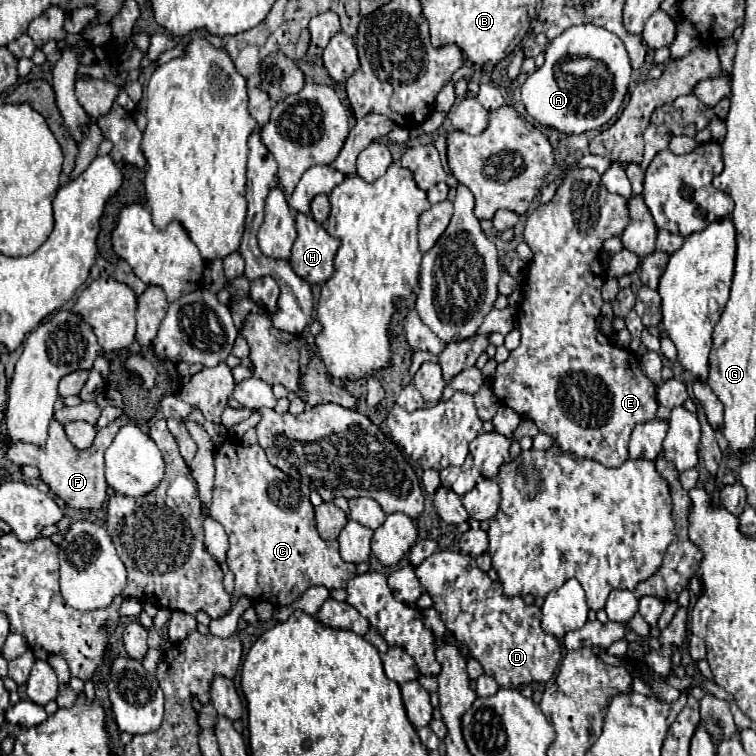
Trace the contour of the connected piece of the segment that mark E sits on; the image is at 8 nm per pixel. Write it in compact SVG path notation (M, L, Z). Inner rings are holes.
M568 166L564 170L564 178L562 178L562 184L558 186L554 198L548 202L548 204L542 204L538 206L526 220L526 226L524 226L524 242L530 246L530 250L534 252L534 258L532 262L528 264L528 274L526 274L526 296L524 296L524 304L518 306L518 326L520 326L520 334L522 334L522 340L520 340L520 346L516 350L510 352L508 360L498 364L496 368L496 374L492 378L492 392L496 394L496 398L512 408L514 412L518 412L522 418L530 418L532 422L536 422L536 426L540 428L540 432L546 432L550 436L554 436L556 440L556 446L564 452L572 452L580 458L590 458L590 460L596 460L608 468L618 468L622 466L626 460L628 460L628 442L630 442L630 434L634 430L636 424L642 424L642 422L652 422L656 418L656 412L658 412L658 402L656 402L656 390L658 386L642 372L640 364L638 364L638 358L628 352L628 350L622 350L622 348L616 348L614 344L598 344L596 342L596 318L600 316L600 306L602 306L602 296L600 296L600 286L604 284L604 268L600 266L600 250L602 250L602 244L604 240L612 238L612 236L620 236L622 230L628 226L628 208L626 208L626 198L620 196L620 194L612 194L606 190L606 186L602 184L600 180L600 174L594 170L594 168L578 168L578 166Z

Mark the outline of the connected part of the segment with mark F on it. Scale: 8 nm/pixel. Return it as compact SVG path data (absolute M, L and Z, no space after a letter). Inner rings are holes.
M52 420L50 432L48 432L48 442L40 448L40 446L32 446L32 444L24 444L20 442L20 446L6 446L6 456L16 464L32 464L40 470L40 478L44 484L50 486L50 490L60 496L70 508L76 510L100 510L106 502L106 480L104 480L104 466L102 466L102 450L106 450L110 446L110 442L114 440L116 432L120 428L120 420L110 422L104 430L98 430L98 436L94 440L94 444L86 450L78 450L70 438L66 436L62 424L58 424L56 420Z

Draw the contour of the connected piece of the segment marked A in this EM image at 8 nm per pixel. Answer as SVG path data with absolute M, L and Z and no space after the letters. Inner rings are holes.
M592 24L572 26L548 46L544 66L530 74L524 82L522 102L526 106L526 112L540 124L566 134L582 134L604 126L612 116L618 114L628 92L630 74L632 68L628 52L624 50L624 44L620 42L620 38L616 38L616 34ZM576 58L590 58L596 62L590 76L578 78L562 70L562 64L566 60Z

